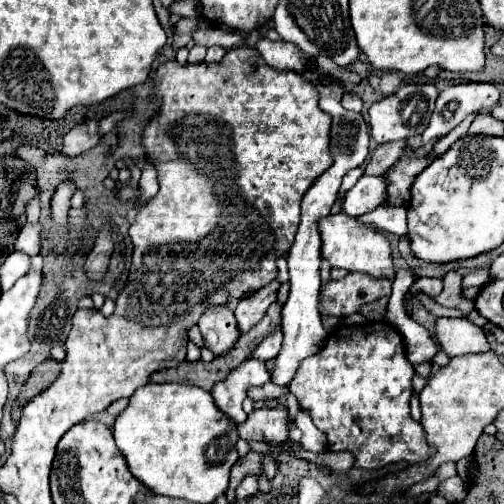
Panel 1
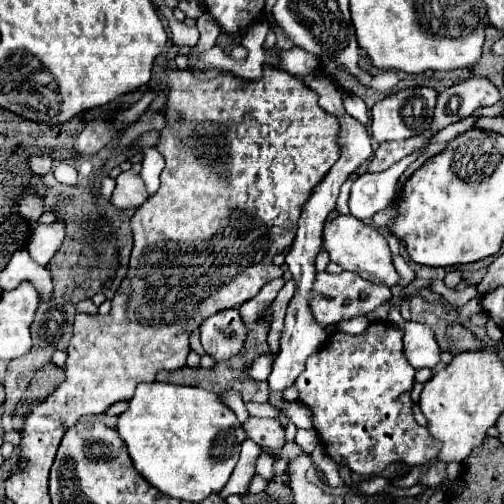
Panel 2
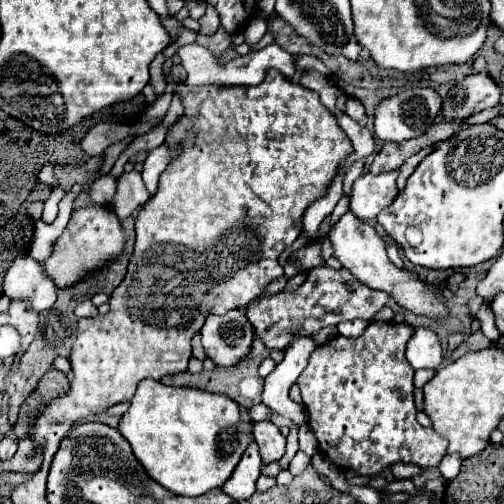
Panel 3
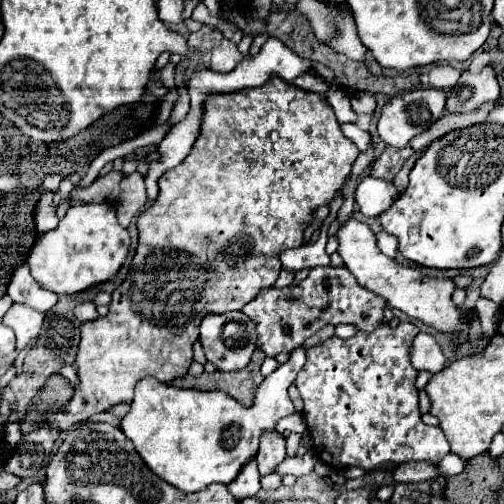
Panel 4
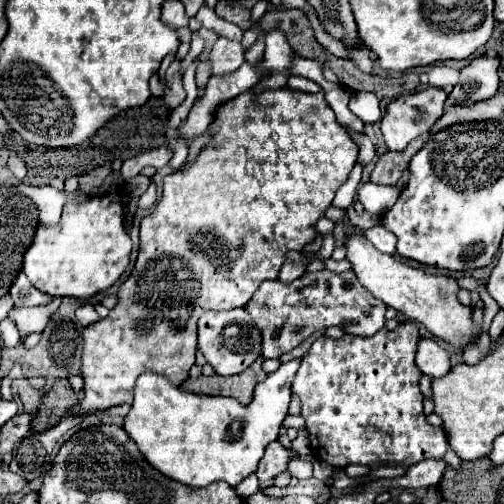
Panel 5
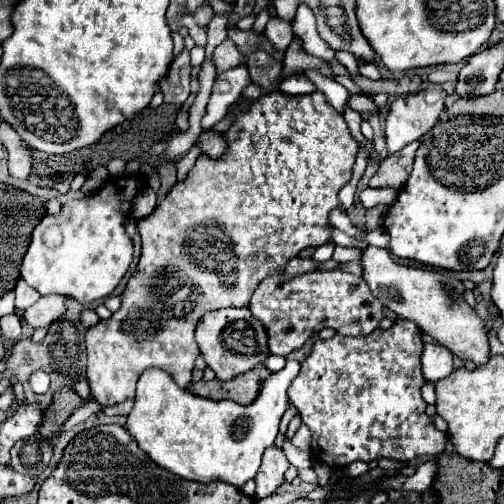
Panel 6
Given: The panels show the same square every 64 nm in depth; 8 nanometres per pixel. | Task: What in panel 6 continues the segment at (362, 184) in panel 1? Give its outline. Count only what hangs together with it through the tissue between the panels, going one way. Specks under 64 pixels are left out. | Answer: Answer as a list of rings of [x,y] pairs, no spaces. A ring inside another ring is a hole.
[[[364,188],[358,196],[358,200],[364,204],[366,210],[376,208],[376,206],[392,206],[398,196],[398,190],[394,188]]]

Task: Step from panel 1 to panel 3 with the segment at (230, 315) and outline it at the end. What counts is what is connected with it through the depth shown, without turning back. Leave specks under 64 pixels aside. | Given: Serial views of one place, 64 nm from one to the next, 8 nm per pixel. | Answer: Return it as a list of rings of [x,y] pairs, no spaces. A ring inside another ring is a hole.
[[[230,310],[222,316],[210,314],[200,334],[206,356],[218,366],[232,366],[248,354],[254,328],[242,310]]]

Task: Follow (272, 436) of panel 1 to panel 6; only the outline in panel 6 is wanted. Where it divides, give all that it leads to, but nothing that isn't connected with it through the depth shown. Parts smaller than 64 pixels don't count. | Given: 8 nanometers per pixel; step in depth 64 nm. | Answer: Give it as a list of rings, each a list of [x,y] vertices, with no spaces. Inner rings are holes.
[[[270,446],[262,456],[262,466],[256,474],[256,496],[266,498],[276,492],[284,482],[284,472],[290,468],[290,462],[282,448]]]

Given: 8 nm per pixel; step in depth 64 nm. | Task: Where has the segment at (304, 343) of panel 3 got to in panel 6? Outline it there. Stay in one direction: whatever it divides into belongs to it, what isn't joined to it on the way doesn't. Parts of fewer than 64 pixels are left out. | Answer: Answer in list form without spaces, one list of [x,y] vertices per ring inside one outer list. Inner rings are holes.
[[[286,362],[280,372],[274,372],[262,382],[258,398],[252,404],[240,406],[234,400],[194,396],[176,386],[172,376],[164,370],[150,368],[138,380],[136,400],[128,414],[126,430],[138,446],[148,452],[150,460],[168,472],[200,484],[224,480],[240,488],[246,480],[256,476],[262,452],[276,440],[280,418],[288,408],[286,390],[298,376],[298,370],[300,362]]]

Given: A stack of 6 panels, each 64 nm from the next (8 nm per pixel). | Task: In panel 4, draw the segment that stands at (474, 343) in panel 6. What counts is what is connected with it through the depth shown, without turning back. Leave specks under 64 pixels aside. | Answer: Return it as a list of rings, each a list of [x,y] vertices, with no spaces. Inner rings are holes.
[[[348,218],[338,228],[336,240],[338,240],[338,254],[342,256],[344,266],[354,274],[360,286],[368,288],[370,292],[376,292],[392,308],[402,310],[410,318],[418,318],[440,332],[456,332],[456,328],[460,326],[460,320],[458,320],[460,312],[450,298],[452,292],[456,290],[450,278],[430,278],[420,274],[412,266],[404,266],[404,264],[398,264],[396,260],[390,260],[388,256],[380,252],[372,228],[364,222],[358,222],[356,218]]]

